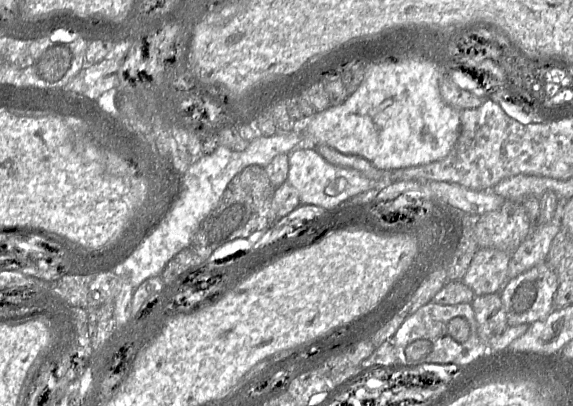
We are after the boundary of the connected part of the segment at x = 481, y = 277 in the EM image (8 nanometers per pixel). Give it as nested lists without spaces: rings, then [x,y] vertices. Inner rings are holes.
[[[479,248],[461,281],[475,296],[499,293],[507,282],[511,254],[494,248]]]

